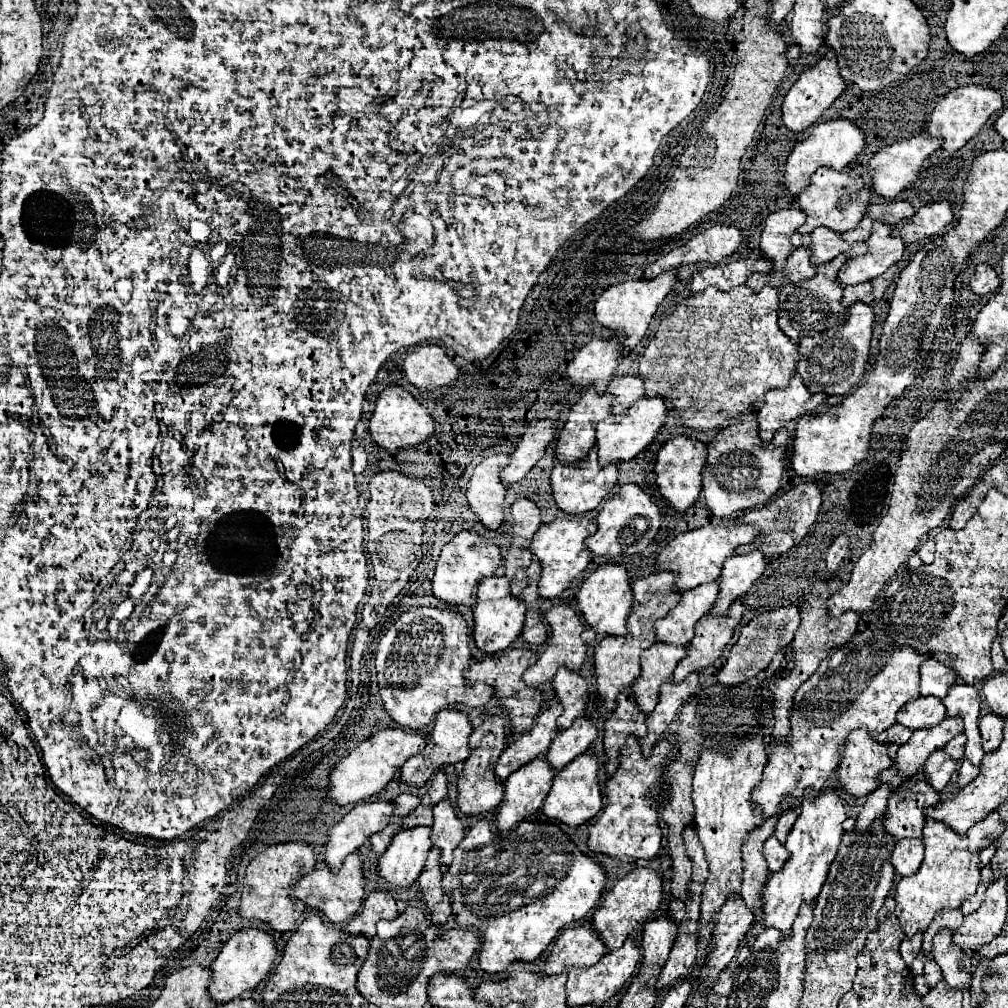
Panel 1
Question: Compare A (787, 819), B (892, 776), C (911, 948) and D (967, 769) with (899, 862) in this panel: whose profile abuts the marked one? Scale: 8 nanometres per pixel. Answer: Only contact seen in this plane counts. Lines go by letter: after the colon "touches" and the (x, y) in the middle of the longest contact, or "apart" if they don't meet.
A: apart
B: apart
C: apart
D: apart

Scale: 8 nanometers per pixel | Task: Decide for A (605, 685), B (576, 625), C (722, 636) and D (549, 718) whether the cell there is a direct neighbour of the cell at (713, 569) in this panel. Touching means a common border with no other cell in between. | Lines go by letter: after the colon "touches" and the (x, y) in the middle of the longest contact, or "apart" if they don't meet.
A: touches (676, 578)
B: apart
C: apart
D: apart

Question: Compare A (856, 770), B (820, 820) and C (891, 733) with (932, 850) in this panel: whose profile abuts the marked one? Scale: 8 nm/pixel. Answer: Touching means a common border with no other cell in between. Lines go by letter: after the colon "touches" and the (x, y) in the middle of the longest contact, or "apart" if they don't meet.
A: apart
B: apart
C: apart

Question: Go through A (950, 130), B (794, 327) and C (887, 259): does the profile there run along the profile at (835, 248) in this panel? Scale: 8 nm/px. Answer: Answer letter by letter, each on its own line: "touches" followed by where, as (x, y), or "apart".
A: apart
B: touches (834, 258)
C: touches (863, 253)

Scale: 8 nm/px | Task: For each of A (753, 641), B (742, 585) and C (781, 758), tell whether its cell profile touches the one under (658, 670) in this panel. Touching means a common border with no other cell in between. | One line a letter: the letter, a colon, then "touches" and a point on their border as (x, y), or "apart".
A: apart
B: apart
C: apart

